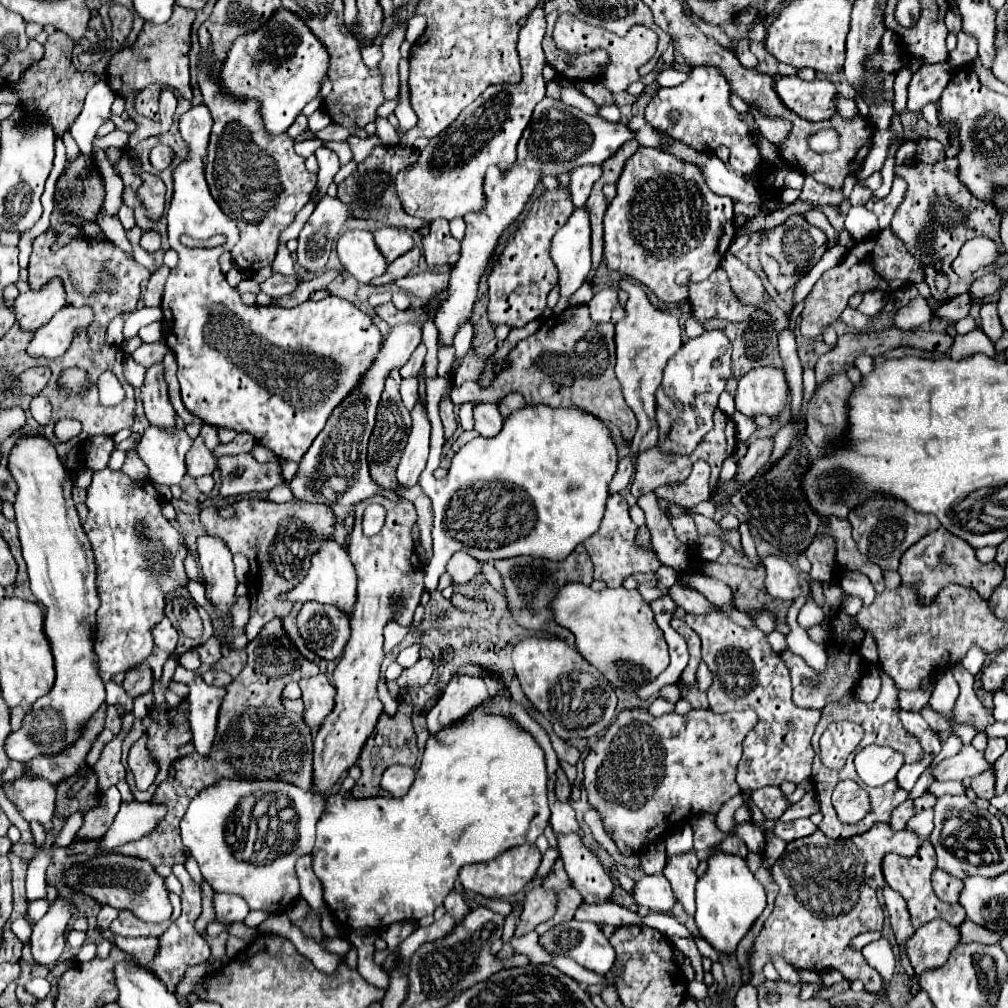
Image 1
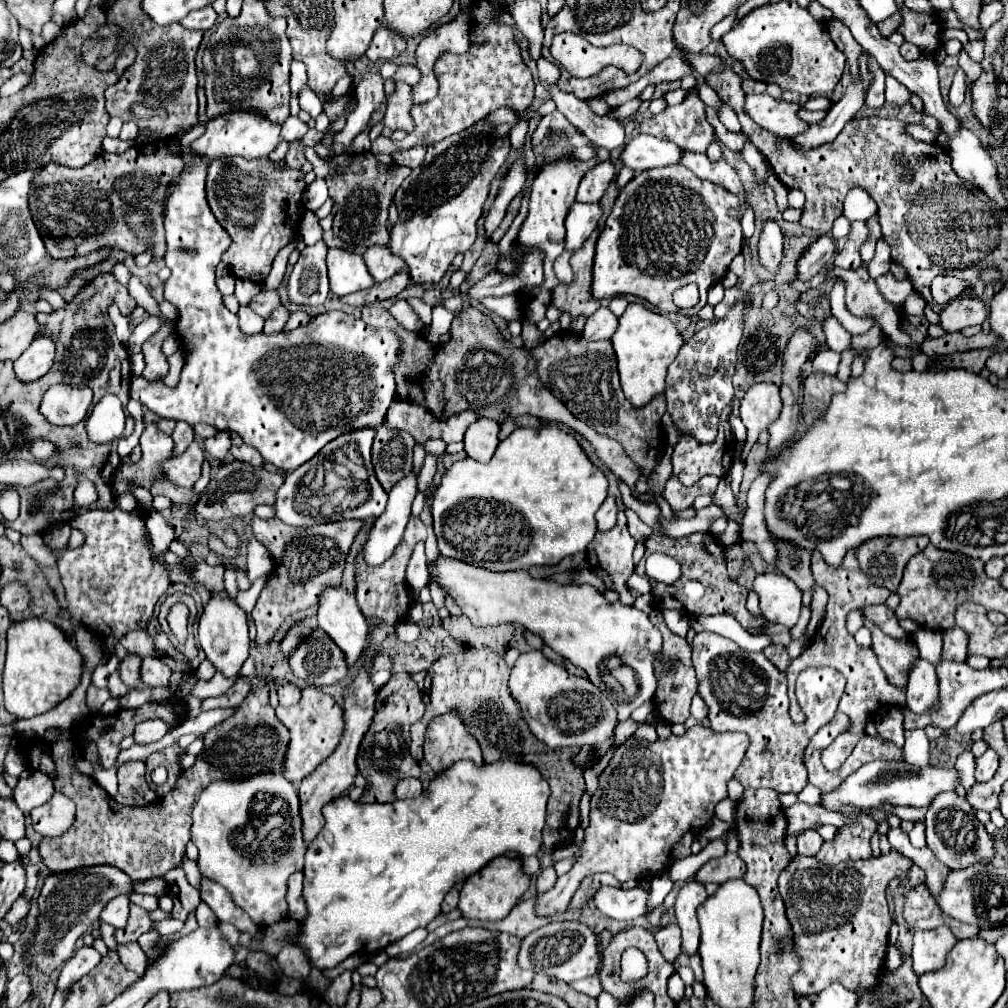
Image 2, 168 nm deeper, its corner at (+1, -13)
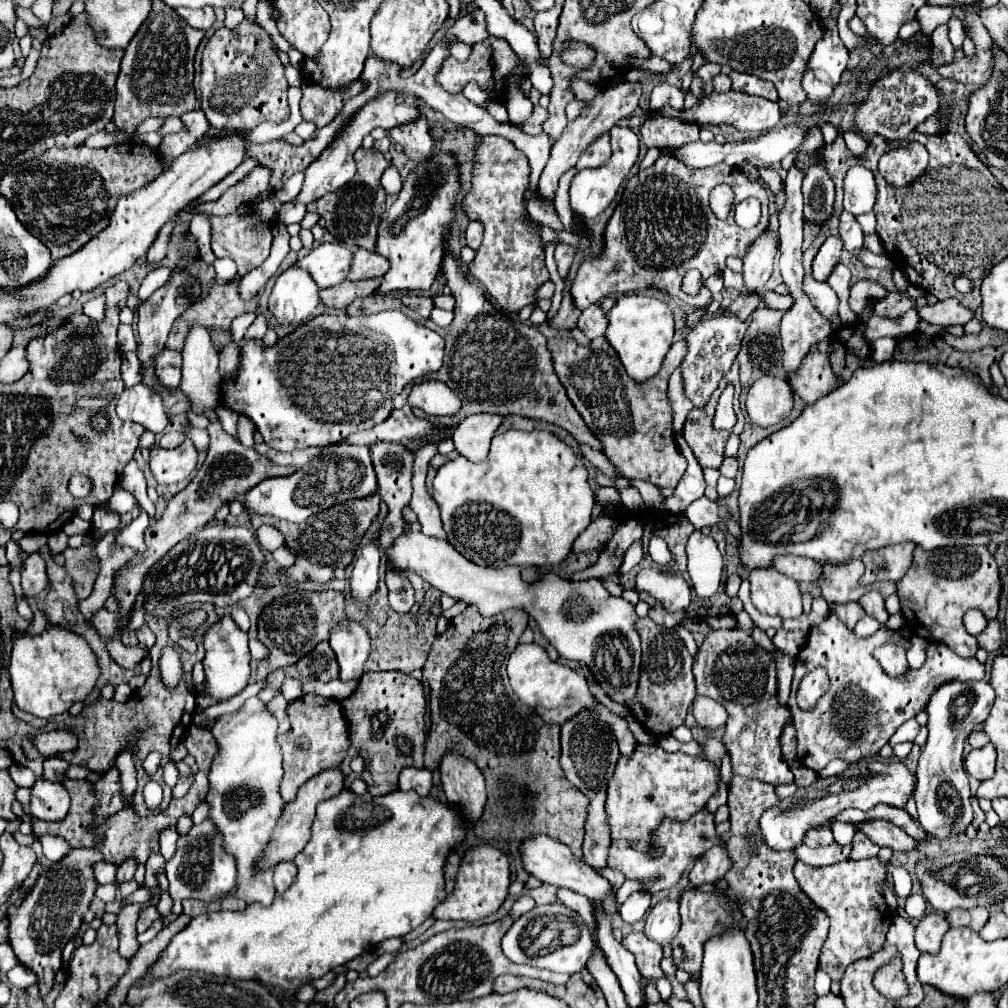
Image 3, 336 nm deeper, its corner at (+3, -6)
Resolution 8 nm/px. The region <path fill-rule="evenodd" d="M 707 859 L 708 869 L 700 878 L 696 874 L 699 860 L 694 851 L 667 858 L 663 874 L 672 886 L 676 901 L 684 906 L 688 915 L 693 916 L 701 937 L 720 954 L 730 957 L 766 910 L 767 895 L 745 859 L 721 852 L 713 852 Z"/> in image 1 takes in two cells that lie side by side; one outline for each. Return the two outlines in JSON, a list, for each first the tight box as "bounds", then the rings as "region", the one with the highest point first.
[{"bounds":[663,851,699,915],"region":[[[694,851],[667,858],[663,874],[668,879],[677,902],[684,906],[684,911],[695,915],[695,888],[699,876],[696,874],[699,860]]]},{"bounds":[693,852,767,957],"region":[[[713,852],[707,859],[708,869],[696,883],[696,911],[693,918],[701,937],[720,954],[730,957],[732,953],[736,953],[738,943],[745,939],[754,922],[766,910],[767,895],[745,859],[721,852]]]}]

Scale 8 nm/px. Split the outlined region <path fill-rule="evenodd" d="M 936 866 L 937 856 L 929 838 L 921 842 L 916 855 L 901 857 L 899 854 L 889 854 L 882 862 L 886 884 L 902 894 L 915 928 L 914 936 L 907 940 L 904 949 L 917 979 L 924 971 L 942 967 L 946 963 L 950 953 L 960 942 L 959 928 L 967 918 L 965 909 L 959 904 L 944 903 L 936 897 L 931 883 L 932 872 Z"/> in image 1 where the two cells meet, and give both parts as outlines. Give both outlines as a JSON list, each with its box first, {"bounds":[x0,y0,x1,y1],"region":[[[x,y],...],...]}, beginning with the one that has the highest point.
[{"bounds":[882,838,966,929],"region":[[[929,838],[922,841],[916,855],[912,857],[901,857],[899,854],[889,854],[883,859],[882,870],[887,886],[898,891],[905,899],[909,909],[912,924],[915,929],[921,925],[929,923],[934,919],[943,919],[949,922],[949,925],[959,927],[962,925],[966,916],[965,909],[959,904],[949,904],[940,901],[931,883],[932,872],[937,866],[937,856],[935,848],[932,846]]]},{"bounds":[904,919,960,979],"region":[[[943,919],[931,920],[915,929],[914,936],[907,940],[904,948],[915,978],[919,979],[928,969],[942,967],[960,939],[959,927],[949,925]]]}]

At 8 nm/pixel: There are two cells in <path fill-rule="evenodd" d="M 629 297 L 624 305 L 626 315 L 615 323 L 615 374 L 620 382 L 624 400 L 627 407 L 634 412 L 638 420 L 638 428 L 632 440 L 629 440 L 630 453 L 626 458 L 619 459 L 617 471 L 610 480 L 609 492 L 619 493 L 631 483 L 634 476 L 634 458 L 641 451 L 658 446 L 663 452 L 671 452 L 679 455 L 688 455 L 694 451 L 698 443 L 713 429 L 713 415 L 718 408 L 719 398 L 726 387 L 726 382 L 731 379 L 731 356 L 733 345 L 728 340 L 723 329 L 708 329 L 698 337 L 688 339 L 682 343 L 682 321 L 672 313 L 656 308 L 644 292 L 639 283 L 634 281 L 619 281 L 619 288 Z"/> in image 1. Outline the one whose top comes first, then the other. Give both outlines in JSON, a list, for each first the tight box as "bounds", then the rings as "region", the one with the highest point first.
[{"bounds":[609,281,682,493],"region":[[[619,281],[616,288],[619,288],[629,297],[624,305],[626,315],[615,323],[615,374],[620,382],[624,400],[627,407],[634,412],[635,419],[638,420],[638,428],[632,440],[629,440],[630,453],[626,458],[619,459],[617,471],[610,480],[609,492],[619,493],[631,483],[634,476],[634,458],[641,451],[657,446],[659,441],[659,425],[656,421],[656,398],[655,394],[659,389],[664,368],[668,364],[668,359],[677,354],[682,347],[682,321],[672,313],[656,308],[644,292],[639,283],[634,281]]]},{"bounds":[655,329,733,455],"region":[[[708,329],[698,337],[688,339],[682,344],[677,354],[668,359],[668,364],[664,368],[663,379],[655,398],[656,421],[659,425],[659,441],[657,446],[663,452],[671,452],[679,455],[688,455],[694,451],[698,443],[713,429],[713,415],[718,408],[719,398],[726,387],[726,382],[731,379],[731,356],[733,355],[733,345],[728,340],[723,329]]]}]

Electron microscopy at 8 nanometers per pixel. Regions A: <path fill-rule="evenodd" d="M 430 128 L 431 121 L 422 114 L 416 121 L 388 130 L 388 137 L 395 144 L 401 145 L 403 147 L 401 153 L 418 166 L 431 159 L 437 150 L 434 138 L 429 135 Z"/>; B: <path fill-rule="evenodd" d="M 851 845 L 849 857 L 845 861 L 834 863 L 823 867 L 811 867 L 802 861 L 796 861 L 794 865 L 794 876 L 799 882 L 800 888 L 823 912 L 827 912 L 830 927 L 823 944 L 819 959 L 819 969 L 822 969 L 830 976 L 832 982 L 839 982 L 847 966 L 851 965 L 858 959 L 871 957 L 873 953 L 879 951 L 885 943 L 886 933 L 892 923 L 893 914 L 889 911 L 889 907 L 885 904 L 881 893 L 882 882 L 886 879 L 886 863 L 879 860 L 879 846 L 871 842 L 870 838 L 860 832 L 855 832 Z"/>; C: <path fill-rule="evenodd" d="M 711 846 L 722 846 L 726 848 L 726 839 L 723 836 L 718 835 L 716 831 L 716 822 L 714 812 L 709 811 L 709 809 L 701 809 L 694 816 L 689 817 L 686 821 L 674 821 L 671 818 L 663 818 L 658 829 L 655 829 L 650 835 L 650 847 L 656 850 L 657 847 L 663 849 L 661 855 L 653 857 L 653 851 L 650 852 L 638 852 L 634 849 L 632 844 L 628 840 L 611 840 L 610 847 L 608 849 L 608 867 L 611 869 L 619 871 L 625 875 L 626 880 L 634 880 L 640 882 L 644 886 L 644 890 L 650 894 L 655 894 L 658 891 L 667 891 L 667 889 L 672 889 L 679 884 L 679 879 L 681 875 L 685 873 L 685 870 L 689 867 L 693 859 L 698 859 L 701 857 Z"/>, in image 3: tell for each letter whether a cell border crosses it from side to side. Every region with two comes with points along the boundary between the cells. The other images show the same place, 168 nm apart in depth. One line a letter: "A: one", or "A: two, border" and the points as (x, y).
A: one
B: two, border (876, 857), (861, 859), (847, 858)
C: one

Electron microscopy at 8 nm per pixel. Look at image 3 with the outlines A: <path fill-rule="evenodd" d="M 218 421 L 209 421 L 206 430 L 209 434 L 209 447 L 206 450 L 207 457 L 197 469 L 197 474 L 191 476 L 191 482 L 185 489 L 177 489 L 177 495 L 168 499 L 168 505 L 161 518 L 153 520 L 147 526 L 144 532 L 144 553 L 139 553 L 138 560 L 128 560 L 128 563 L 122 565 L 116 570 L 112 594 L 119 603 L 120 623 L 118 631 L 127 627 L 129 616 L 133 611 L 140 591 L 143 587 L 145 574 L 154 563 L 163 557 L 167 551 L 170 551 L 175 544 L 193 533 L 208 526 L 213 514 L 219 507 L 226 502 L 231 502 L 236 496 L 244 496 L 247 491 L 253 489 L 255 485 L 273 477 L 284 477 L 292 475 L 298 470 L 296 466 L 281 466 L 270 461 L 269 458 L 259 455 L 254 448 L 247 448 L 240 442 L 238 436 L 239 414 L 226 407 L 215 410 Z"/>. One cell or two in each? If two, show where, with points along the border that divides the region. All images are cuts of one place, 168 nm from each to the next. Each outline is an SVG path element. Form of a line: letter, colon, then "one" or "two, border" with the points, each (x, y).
A: two, border (218, 419), (220, 425), (238, 440)

